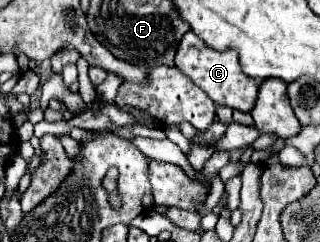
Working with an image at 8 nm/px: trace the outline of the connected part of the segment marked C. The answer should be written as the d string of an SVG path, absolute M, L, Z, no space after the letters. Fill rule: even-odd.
M187 32L179 44L177 56L175 56L175 66L193 80L207 96L221 106L231 106L241 112L251 112L257 100L257 82L251 80L249 76L243 76L243 70L239 68L239 58L237 52L219 52L209 48L201 38L197 38L195 32Z

